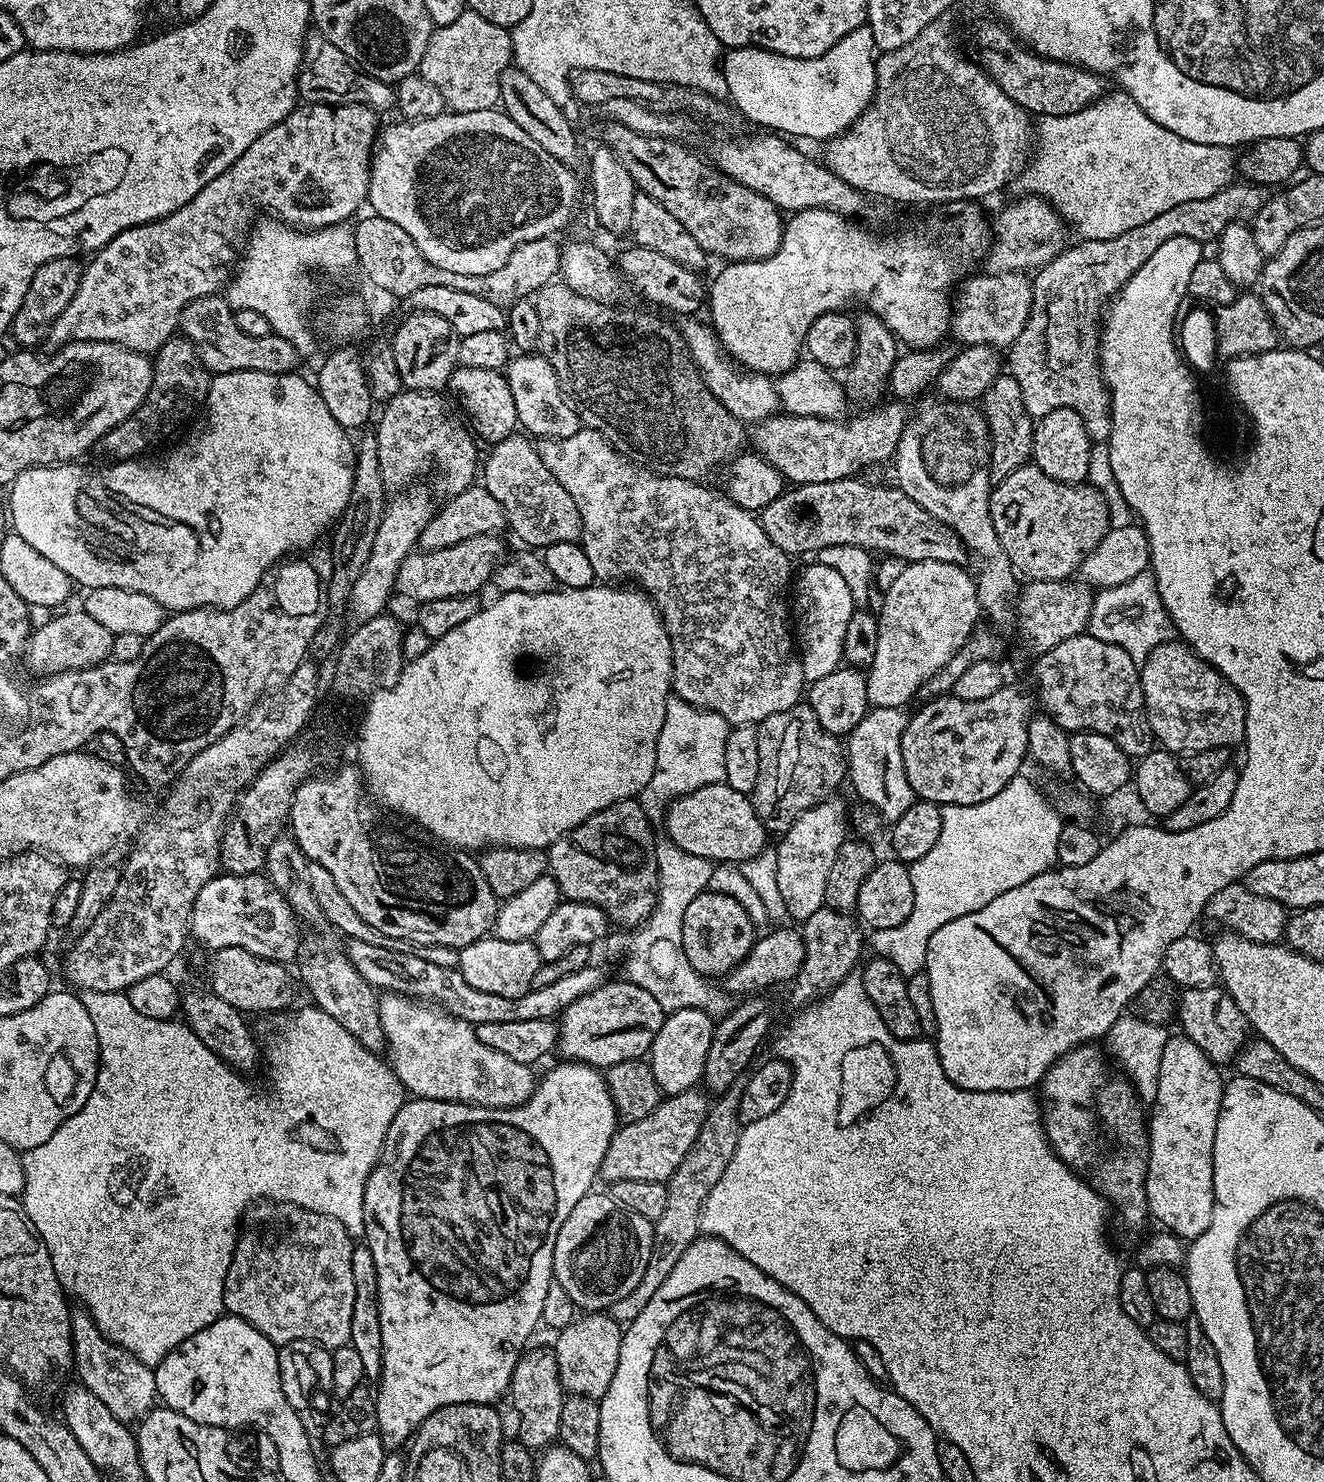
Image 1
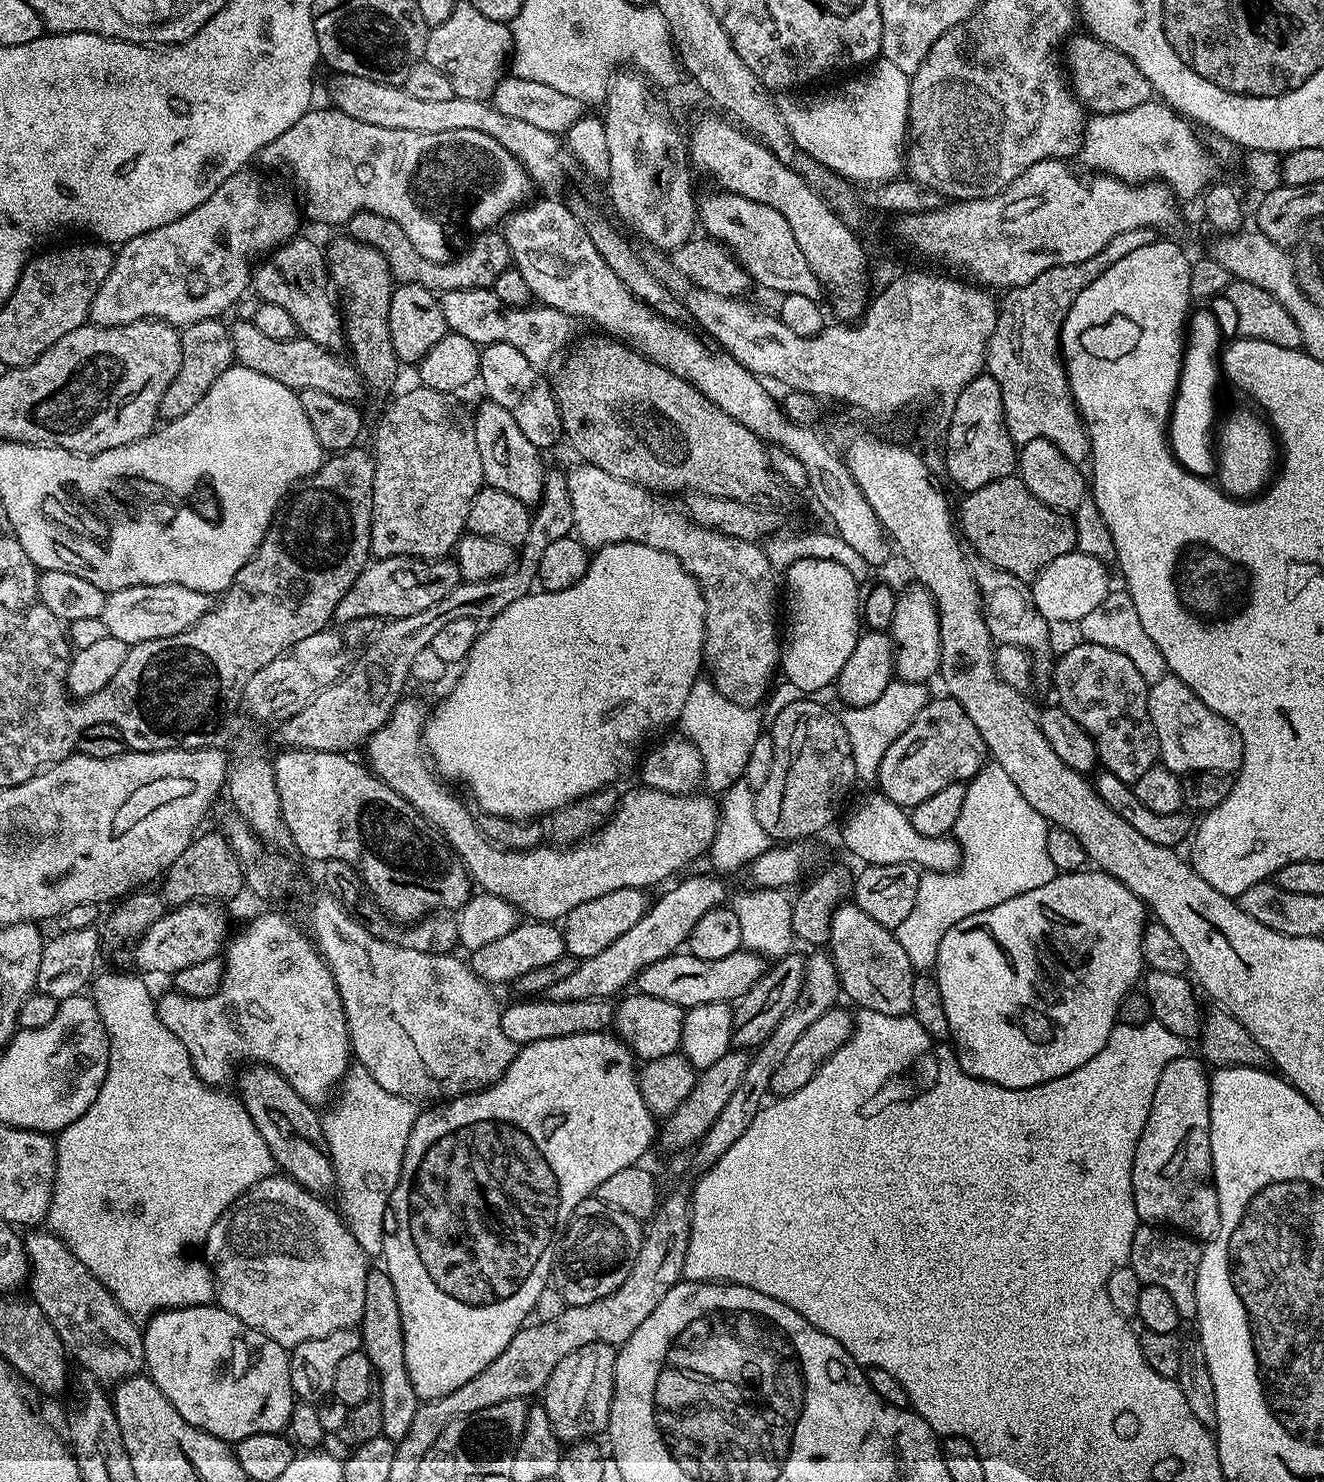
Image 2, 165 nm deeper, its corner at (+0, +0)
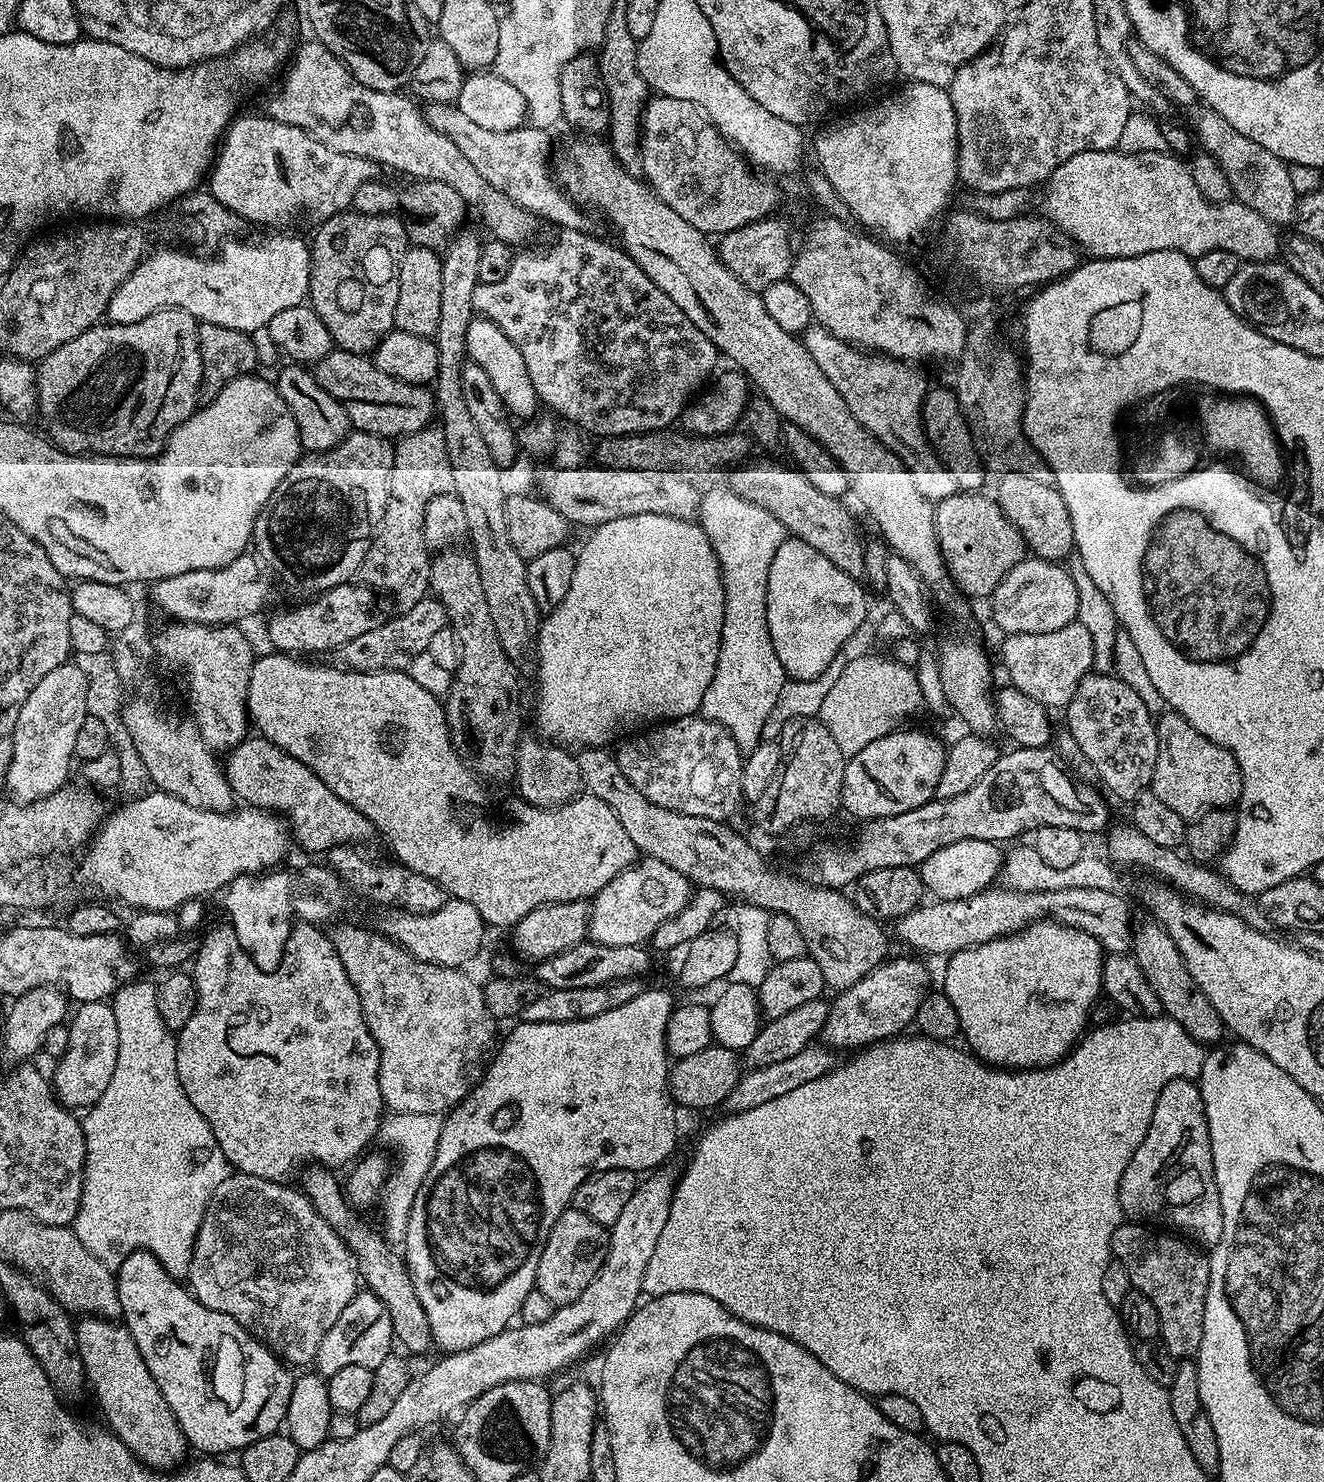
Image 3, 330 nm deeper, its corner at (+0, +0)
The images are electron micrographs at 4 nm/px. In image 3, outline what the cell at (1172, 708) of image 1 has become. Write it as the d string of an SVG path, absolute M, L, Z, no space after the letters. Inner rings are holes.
M1171 710L1165 711L1156 720L1156 733L1158 734L1158 762L1154 766L1154 778L1150 790L1162 800L1163 805L1170 806L1170 810L1174 810L1174 814L1181 816L1185 822L1191 822L1204 812L1215 808L1232 808L1239 801L1242 774L1232 751L1198 734L1198 730L1194 730L1194 726L1186 722L1186 718Z

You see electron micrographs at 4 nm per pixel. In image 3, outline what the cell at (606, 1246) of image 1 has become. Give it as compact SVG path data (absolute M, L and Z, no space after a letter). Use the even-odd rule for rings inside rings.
M568 1207L554 1222L550 1230L550 1238L546 1238L546 1246L542 1250L542 1258L538 1258L535 1291L546 1294L554 1306L569 1304L590 1286L592 1279L602 1270L604 1259L608 1257L607 1227L594 1218L582 1214L577 1208Z

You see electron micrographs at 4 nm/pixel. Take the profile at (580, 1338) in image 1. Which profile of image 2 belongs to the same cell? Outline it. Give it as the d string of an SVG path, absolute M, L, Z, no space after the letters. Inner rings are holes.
M594 1342L574 1350L574 1354L566 1354L566 1358L554 1366L554 1374L550 1374L542 1393L542 1407L560 1441L596 1438L607 1429L616 1385L616 1354L613 1345Z

